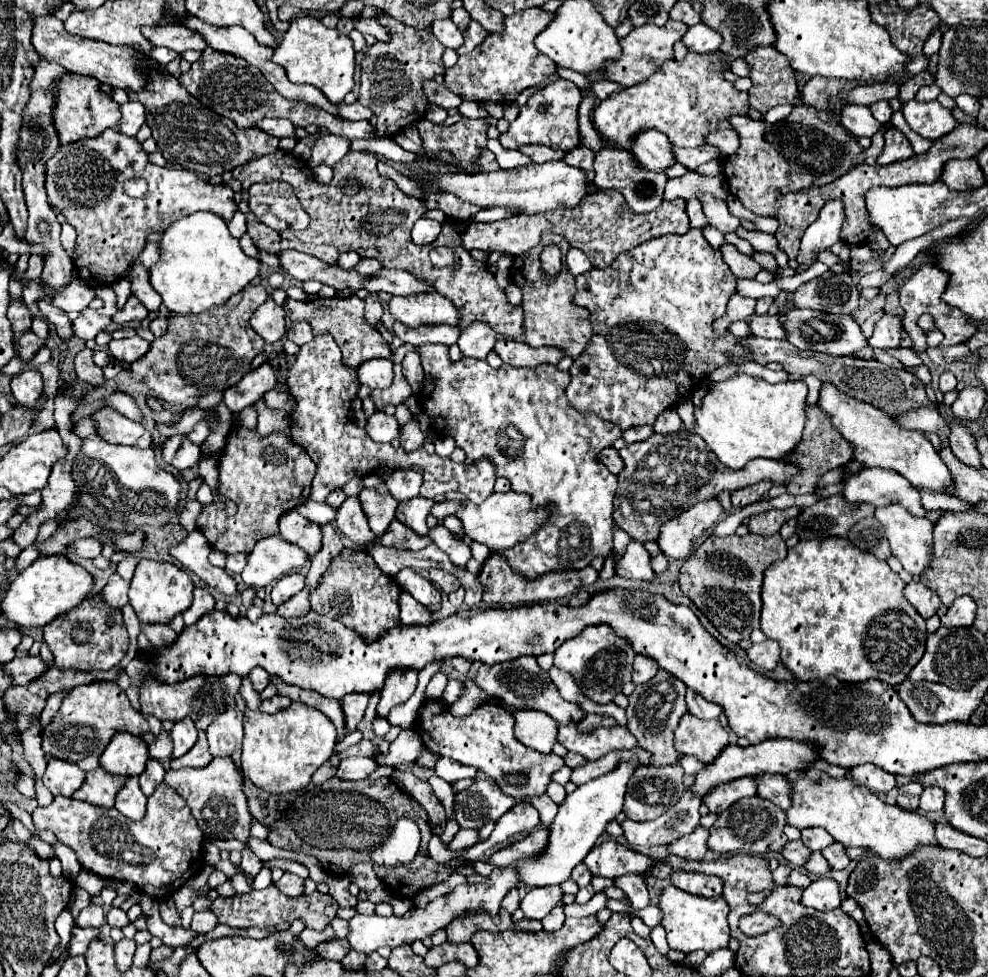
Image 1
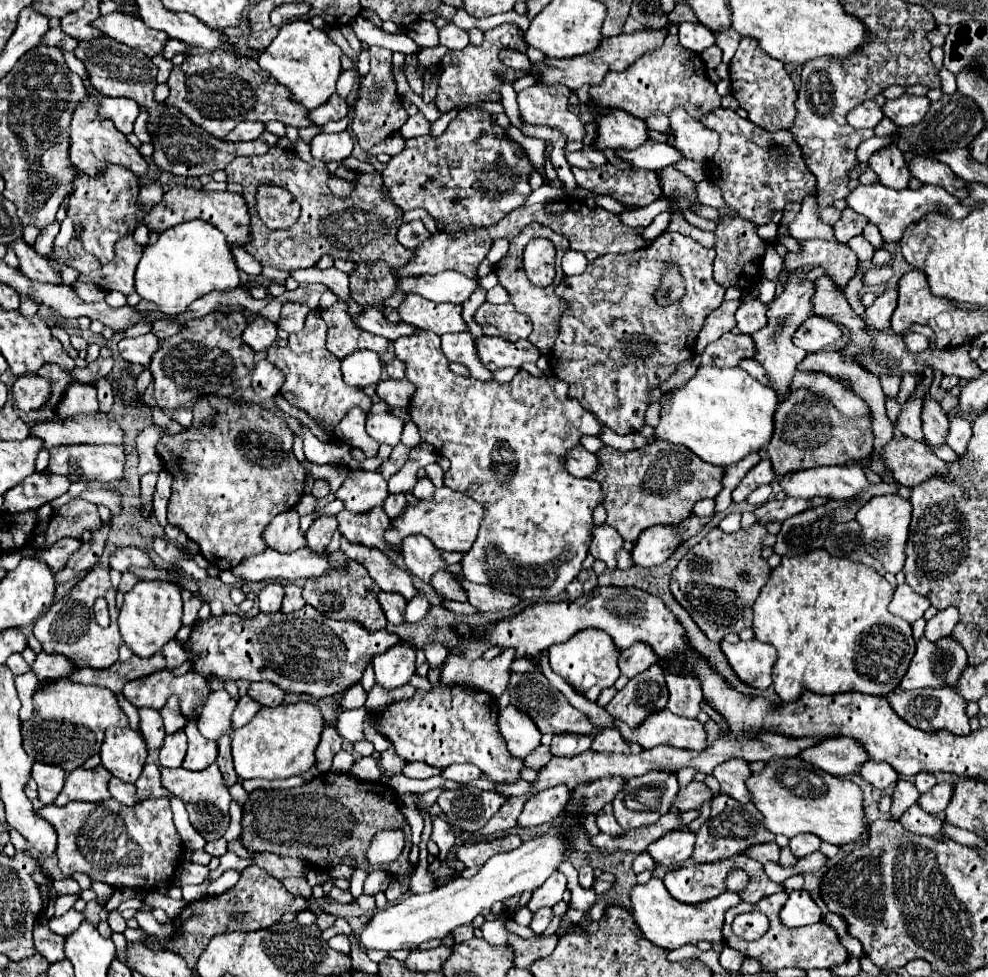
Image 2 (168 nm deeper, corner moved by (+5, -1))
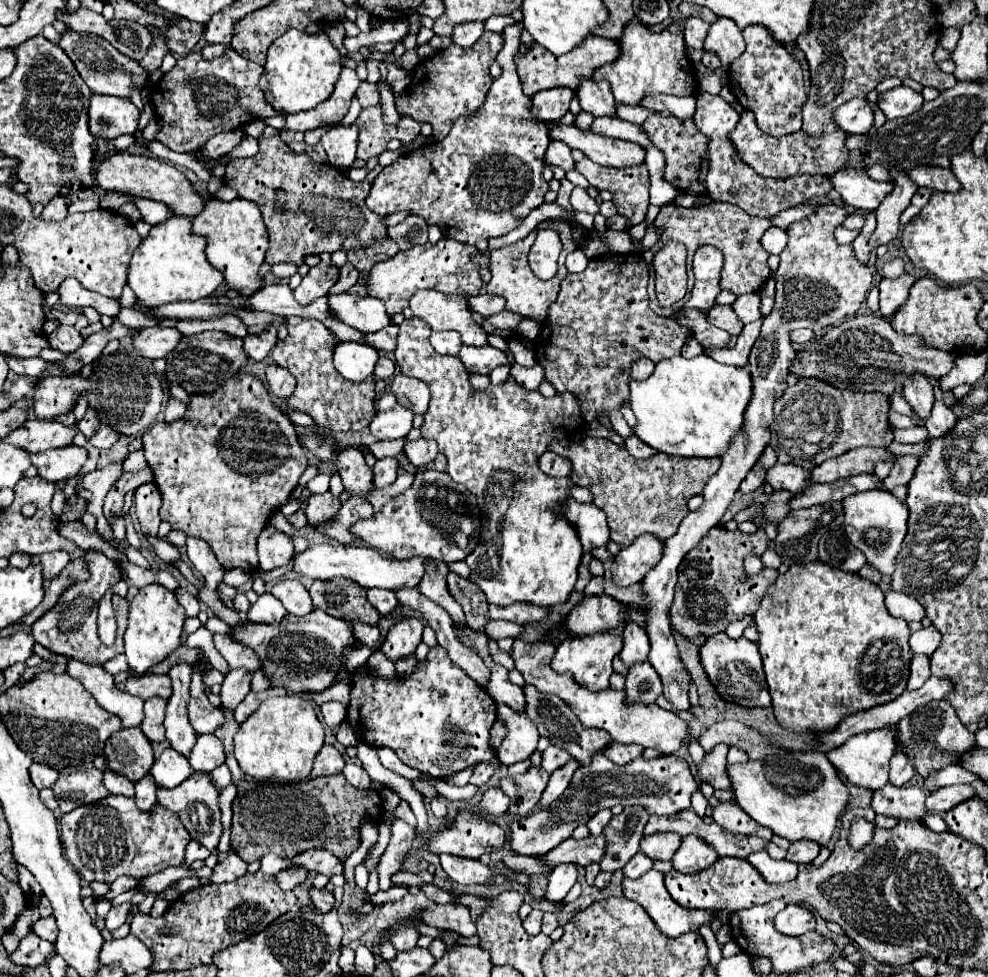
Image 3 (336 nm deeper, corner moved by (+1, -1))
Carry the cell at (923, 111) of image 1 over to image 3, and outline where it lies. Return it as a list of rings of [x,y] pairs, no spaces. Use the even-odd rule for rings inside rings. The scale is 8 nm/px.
[[[904,85],[882,93],[878,99],[878,107],[886,115],[886,119],[908,117],[908,115],[916,113],[922,107],[922,103],[924,103],[922,95]]]

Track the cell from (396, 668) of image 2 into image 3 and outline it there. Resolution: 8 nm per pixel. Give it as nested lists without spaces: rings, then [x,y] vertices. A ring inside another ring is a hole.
[[[400,619],[390,627],[380,651],[394,663],[414,655],[422,641],[422,627],[420,619]]]

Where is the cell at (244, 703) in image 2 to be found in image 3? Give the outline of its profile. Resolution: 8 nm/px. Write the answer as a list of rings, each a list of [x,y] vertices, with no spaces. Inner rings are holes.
[[[194,669],[190,685],[190,705],[188,717],[196,729],[196,733],[214,733],[220,725],[224,725],[226,715],[222,707],[214,707],[206,697],[206,687],[202,685],[200,673]]]

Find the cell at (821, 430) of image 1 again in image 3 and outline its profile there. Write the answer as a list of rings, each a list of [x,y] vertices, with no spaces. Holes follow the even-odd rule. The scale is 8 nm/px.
[[[804,377],[796,385],[784,391],[784,397],[776,401],[774,409],[774,423],[772,423],[772,441],[770,447],[774,449],[780,463],[794,463],[812,471],[814,467],[822,465],[826,459],[834,459],[844,455],[856,447],[886,447],[892,443],[892,429],[888,427],[888,413],[890,413],[890,399],[888,395],[874,391],[850,391],[838,389],[826,381]]]

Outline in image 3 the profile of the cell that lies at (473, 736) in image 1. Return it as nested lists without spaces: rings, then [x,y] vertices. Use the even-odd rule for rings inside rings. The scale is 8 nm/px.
[[[440,647],[430,649],[424,663],[408,677],[398,677],[396,681],[382,681],[376,679],[366,667],[362,667],[350,691],[350,707],[348,707],[348,721],[354,731],[360,733],[360,739],[372,747],[390,747],[396,751],[402,763],[422,771],[432,773],[436,777],[450,777],[460,769],[472,767],[476,763],[488,763],[494,769],[500,769],[502,763],[496,751],[490,747],[490,729],[496,721],[496,701],[480,687],[474,679],[470,679],[464,669],[456,667],[448,653]]]

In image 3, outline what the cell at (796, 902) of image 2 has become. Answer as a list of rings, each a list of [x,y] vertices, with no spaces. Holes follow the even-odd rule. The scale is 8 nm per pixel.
[[[798,903],[786,905],[786,909],[776,915],[776,929],[784,935],[798,937],[806,931],[812,931],[814,927],[816,927],[816,919],[812,911],[808,911],[804,905]]]

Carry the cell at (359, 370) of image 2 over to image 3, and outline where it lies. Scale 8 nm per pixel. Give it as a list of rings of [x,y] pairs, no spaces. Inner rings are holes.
[[[342,341],[334,349],[334,367],[348,381],[362,383],[364,379],[374,375],[374,367],[376,367],[378,357],[380,355],[374,347],[360,345],[354,341]]]

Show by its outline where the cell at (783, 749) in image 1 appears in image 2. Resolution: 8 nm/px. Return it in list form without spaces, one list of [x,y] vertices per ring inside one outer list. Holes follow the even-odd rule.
[[[836,737],[822,741],[820,745],[806,749],[798,755],[800,759],[812,763],[814,767],[824,769],[830,775],[846,777],[846,775],[858,775],[858,769],[862,763],[870,761],[866,749],[860,745],[860,741],[850,737]]]

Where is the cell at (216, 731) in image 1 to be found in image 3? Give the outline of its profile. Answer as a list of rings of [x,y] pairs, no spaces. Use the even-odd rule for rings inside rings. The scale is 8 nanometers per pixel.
[[[234,669],[224,677],[220,701],[224,709],[236,709],[250,691],[250,673],[246,669]]]

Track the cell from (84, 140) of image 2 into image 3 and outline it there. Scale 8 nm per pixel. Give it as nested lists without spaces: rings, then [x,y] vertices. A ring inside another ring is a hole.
[[[94,135],[94,141],[96,141],[94,179],[98,181],[98,185],[102,189],[154,199],[154,201],[166,203],[176,215],[186,215],[186,217],[194,217],[204,207],[204,201],[200,199],[200,195],[192,189],[186,175],[182,171],[178,171],[176,167],[172,167],[164,161],[152,159],[152,157],[130,155],[126,151],[112,151],[110,153],[110,139],[100,137],[100,135]]]

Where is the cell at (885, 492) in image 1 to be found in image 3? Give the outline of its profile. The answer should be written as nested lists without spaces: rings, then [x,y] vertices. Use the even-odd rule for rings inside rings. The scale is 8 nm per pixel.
[[[776,463],[770,471],[768,471],[768,483],[772,485],[774,491],[790,491],[790,493],[802,493],[810,483],[812,483],[812,475],[810,471],[796,467],[792,463],[782,465]]]

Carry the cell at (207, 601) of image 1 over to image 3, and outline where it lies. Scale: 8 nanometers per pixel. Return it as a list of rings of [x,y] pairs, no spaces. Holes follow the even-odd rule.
[[[178,587],[174,593],[176,593],[178,603],[186,609],[186,615],[188,615],[188,617],[196,617],[196,615],[198,615],[198,609],[200,609],[198,599],[196,599],[194,595],[190,595],[190,593],[188,593],[186,589],[182,589],[182,587]]]

